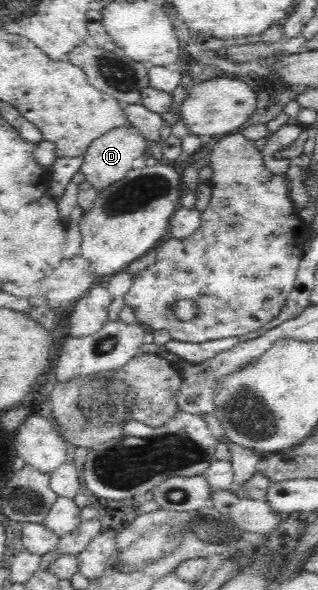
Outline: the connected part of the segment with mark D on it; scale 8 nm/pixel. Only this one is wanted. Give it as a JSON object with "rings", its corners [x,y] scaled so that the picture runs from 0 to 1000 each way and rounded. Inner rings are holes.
{"rings":[[[421,212],[358,215],[352,220],[333,222],[333,227],[299,234],[261,261],[264,278],[255,281],[255,290],[267,295],[267,305],[302,317],[308,325],[381,307],[393,295],[415,288],[421,273],[453,261],[465,244],[475,242]]]}

